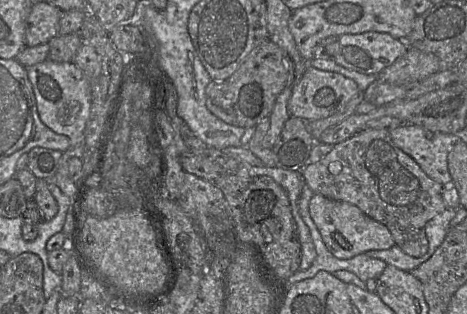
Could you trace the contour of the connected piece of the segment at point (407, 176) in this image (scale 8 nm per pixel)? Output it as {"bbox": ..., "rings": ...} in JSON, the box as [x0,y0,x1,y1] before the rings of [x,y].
{"bbox":[303,128,447,257],"rings":[[[386,128],[364,129],[333,145],[333,149],[321,160],[305,166],[303,177],[314,194],[353,204],[370,218],[385,225],[391,232],[395,245],[412,257],[422,257],[426,254],[426,223],[447,208],[444,202],[445,187],[430,178],[411,156],[398,148],[390,137],[389,129]]]}

